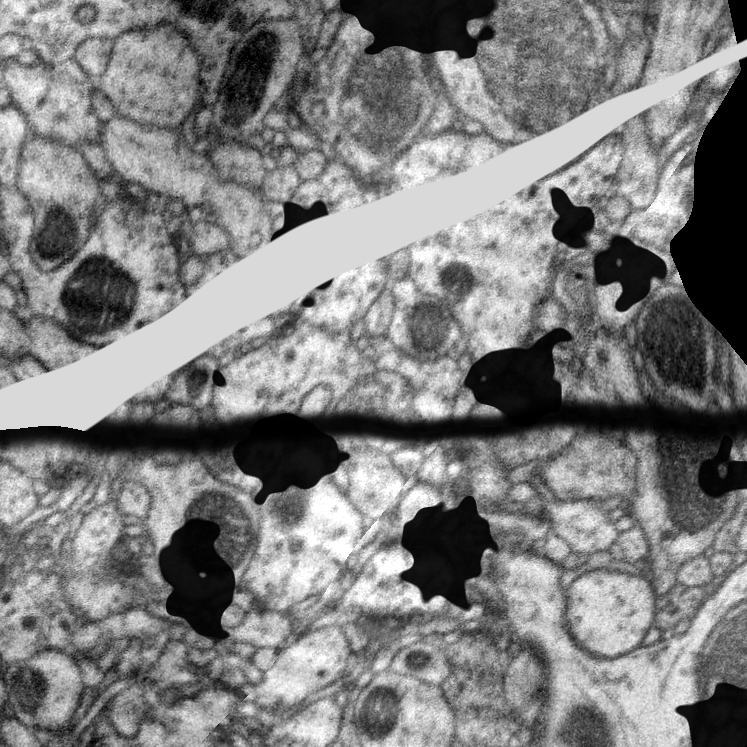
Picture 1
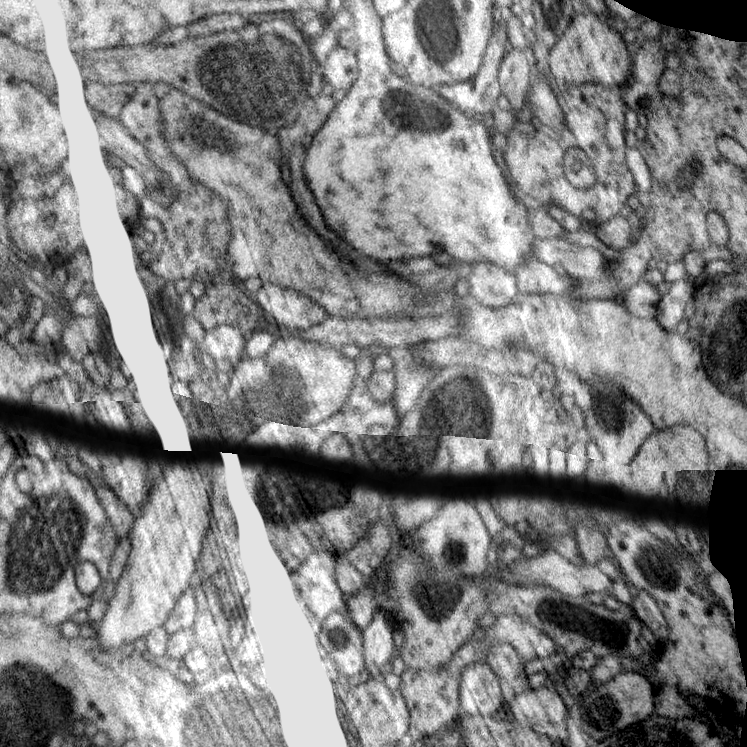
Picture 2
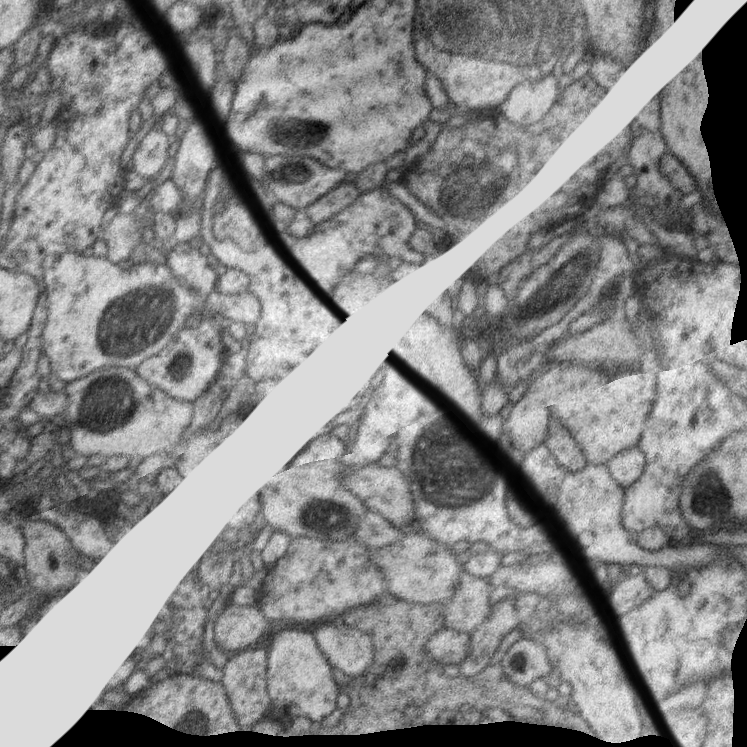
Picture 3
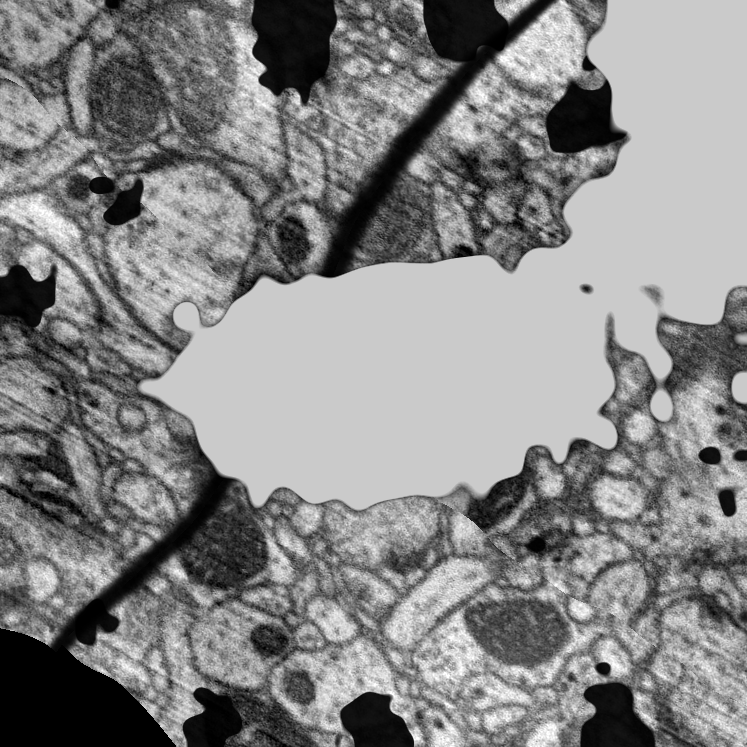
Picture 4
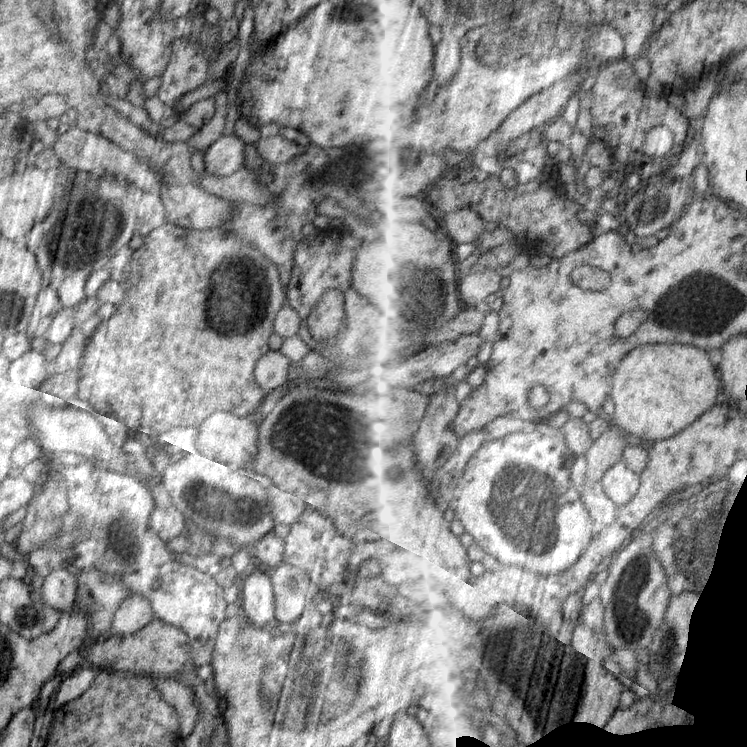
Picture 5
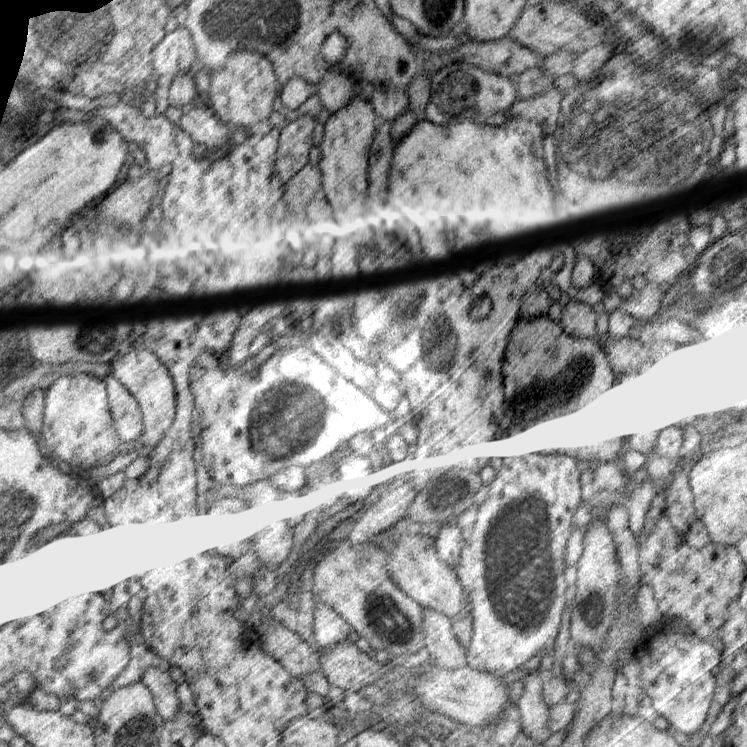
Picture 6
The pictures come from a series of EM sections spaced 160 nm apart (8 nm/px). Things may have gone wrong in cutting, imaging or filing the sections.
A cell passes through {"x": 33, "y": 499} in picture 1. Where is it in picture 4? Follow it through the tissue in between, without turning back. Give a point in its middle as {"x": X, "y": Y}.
{"x": 617, "y": 595}

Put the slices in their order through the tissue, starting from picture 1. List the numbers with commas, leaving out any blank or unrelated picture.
1, 3, 6, 4, 5, 2

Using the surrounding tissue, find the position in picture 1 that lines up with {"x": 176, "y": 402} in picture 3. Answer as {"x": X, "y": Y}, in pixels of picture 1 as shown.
{"x": 203, "y": 460}

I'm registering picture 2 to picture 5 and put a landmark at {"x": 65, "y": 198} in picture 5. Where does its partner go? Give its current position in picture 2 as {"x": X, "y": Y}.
{"x": 633, "y": 356}

